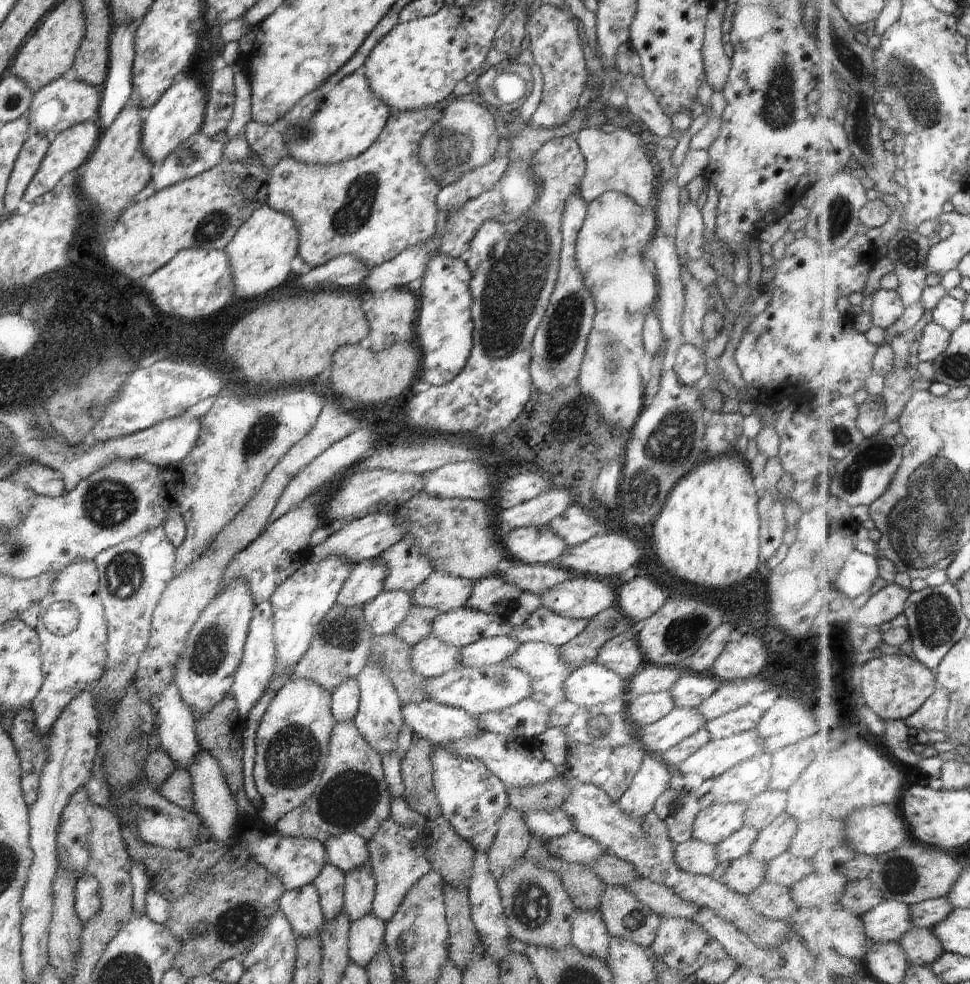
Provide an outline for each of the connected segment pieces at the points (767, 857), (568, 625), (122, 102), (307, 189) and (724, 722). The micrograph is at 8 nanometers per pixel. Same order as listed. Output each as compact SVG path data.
M780 814L772 824L759 831L749 855L756 860L770 861L789 850L796 832L798 832L796 820L790 818L788 814Z
M540 607L520 626L512 627L509 636L518 640L520 644L528 642L547 643L551 646L563 646L573 640L589 625L586 620L565 618Z
M122 22L118 26L113 26L112 34L110 34L110 60L108 60L108 76L101 90L100 106L98 108L97 124L101 129L101 133L106 132L110 128L110 124L118 118L118 114L122 112L122 108L135 97L134 86L132 86L132 68L134 64L134 36L138 23Z
M426 108L417 110L400 110L396 111L386 122L385 128L382 130L378 140L374 142L359 156L344 160L343 162L336 162L336 164L304 164L302 160L294 160L294 156L283 157L272 169L270 175L270 184L268 184L268 205L278 212L286 212L290 216L294 216L294 222L298 226L298 256L304 260L305 264L308 264L309 268L321 266L336 258L336 256L343 256L344 254L354 254L354 258L366 262L368 266L373 268L380 266L388 260L393 260L398 254L402 254L406 248L414 246L414 244L422 244L426 240L430 240L436 233L436 222L438 222L438 208L436 205L436 198L439 194L441 187L434 178L428 174L428 166L422 164L420 156L418 156L418 150L420 150L420 140L422 136L426 136L428 128L432 128L434 124L438 124L438 120L442 118L442 109L438 108Z
M742 706L726 715L708 721L704 726L710 739L730 737L746 731L755 731L762 719L762 712L754 706Z

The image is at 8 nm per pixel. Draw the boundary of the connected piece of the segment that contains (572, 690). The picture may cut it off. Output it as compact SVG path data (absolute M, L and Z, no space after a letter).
M596 662L574 669L564 682L564 696L580 707L591 708L627 696L628 682Z

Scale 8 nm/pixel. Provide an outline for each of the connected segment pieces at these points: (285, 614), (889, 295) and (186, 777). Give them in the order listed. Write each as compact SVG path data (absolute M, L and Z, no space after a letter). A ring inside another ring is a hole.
M332 554L324 560L305 561L299 571L294 572L272 594L269 602L272 604L274 641L278 650L275 674L280 674L286 668L294 668L306 654L318 624L326 616L326 612L330 612L337 604L340 590L348 580L352 568L353 562Z
M881 288L872 299L873 313L867 318L868 325L888 330L906 315L907 307L899 291Z
M176 767L174 772L166 778L166 782L160 786L159 793L179 808L193 811L192 780L186 769Z

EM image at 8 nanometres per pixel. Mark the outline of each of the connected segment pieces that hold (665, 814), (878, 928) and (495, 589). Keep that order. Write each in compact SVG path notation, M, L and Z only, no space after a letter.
M669 786L655 802L652 811L666 824L675 846L691 840L696 816L714 803L714 796L704 794L704 788L699 788L698 794L701 796L696 796L695 788L676 790Z
M885 900L863 916L868 936L876 943L898 943L915 927L908 903Z
M496 573L475 582L465 606L487 614L505 615L522 592L518 586L506 582L506 578L501 573Z

